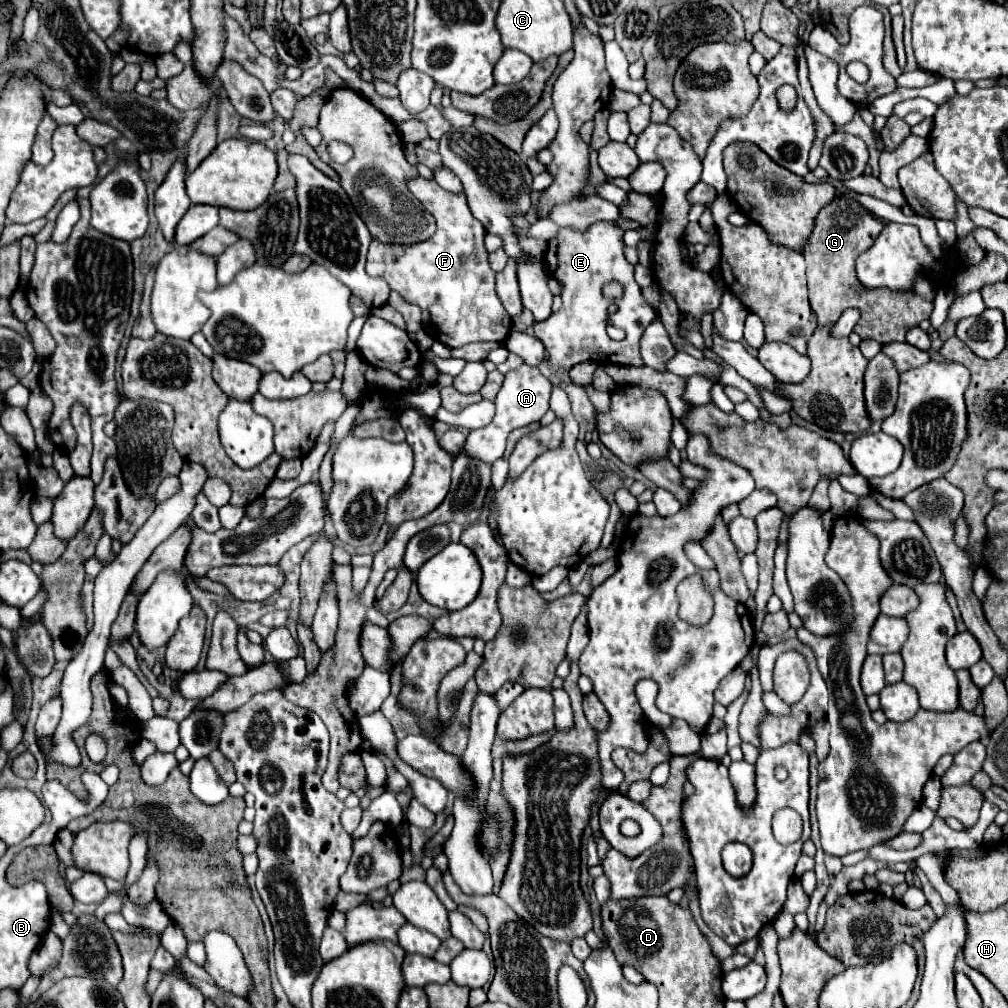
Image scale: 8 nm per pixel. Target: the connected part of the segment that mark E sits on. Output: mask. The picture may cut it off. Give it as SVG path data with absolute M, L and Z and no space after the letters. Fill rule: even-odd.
M594 223L594 225L592 225L588 231L586 231L586 233L578 233L578 231L570 231L570 229L562 229L562 231L558 233L558 247L556 247L556 259L558 259L558 261L556 261L556 267L550 267L550 273L552 273L552 277L554 277L554 279L558 279L558 281L562 283L562 307L560 307L560 311L552 313L548 319L544 319L544 321L540 321L540 323L536 323L536 325L534 325L534 335L536 335L536 337L542 341L542 343L544 343L546 351L548 351L548 355L550 355L550 357L548 357L548 365L550 365L550 369L552 369L552 371L556 371L556 373L560 373L560 371L566 371L566 373L568 373L568 371L570 371L574 365L578 365L578 363L584 363L584 361L610 361L610 363L616 363L616 365L634 365L634 367L638 367L638 365L644 365L644 361L642 361L642 357L640 357L640 337L642 337L644 329L646 329L646 327L648 327L648 325L650 325L650 323L652 323L652 321L658 317L658 313L656 313L656 309L652 309L652 307L650 307L650 305L644 301L644 297L640 295L640 287L638 287L638 283L634 281L634 267L632 267L632 265L626 261L626 257L624 257L624 241L622 241L622 235L624 235L624 231L622 231L620 227L616 227L616 225L612 225L612 223ZM608 281L620 281L620 283L626 287L626 293L624 293L624 297L620 297L620 299L616 299L616 301L610 301L610 299L606 299L606 297L600 293L600 289L602 289L602 287L604 287L604 283L608 283ZM610 305L616 305L616 313L614 313L614 315L610 315L610 313L608 313L608 307L610 307ZM606 325L614 325L614 327L622 329L622 331L626 333L626 337L624 337L622 341L612 341L612 339L608 337L608 333L606 333Z

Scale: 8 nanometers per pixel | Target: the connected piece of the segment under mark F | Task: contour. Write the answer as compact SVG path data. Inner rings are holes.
M416 175L416 179L408 181L410 193L430 211L436 219L436 233L432 239L424 243L412 245L396 245L396 243L380 243L378 239L370 241L366 271L372 277L382 277L388 281L392 291L400 293L408 303L418 305L422 309L422 327L436 341L448 347L462 347L468 343L504 343L508 339L508 331L512 331L512 319L504 311L496 291L494 291L494 271L488 265L488 251L484 249L484 225L470 213L464 193L450 193L442 189L434 179L424 179Z

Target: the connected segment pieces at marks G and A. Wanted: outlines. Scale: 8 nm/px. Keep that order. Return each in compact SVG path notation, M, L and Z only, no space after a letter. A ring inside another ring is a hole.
M838 195L828 207L824 207L820 211L820 215L816 217L816 227L804 247L804 259L806 259L806 275L808 275L808 295L810 295L810 305L814 309L814 313L818 315L818 325L828 325L828 323L834 323L836 319L840 319L840 315L848 309L848 307L858 307L862 311L862 317L856 325L856 333L862 337L862 339L876 339L880 341L882 345L890 343L890 341L904 341L906 337L906 331L910 327L916 327L922 319L928 319L932 309L934 309L934 303L932 301L924 301L916 291L892 291L888 288L880 289L864 289L856 275L854 275L854 261L856 257L866 249L866 247L872 247L874 239L880 235L880 231L884 227L880 227L882 223L876 221L862 205L858 205L856 201L852 199L846 199L842 195Z
M520 365L516 371L506 373L504 385L496 397L496 413L492 423L488 423L488 427L470 431L468 441L464 445L464 451L472 457L478 457L486 463L494 463L496 459L502 457L504 447L506 447L506 437L512 429L516 427L524 427L528 423L540 421L542 415L548 411L548 401L550 401L550 391L552 391L552 383L536 369L536 367L528 367L528 365Z

